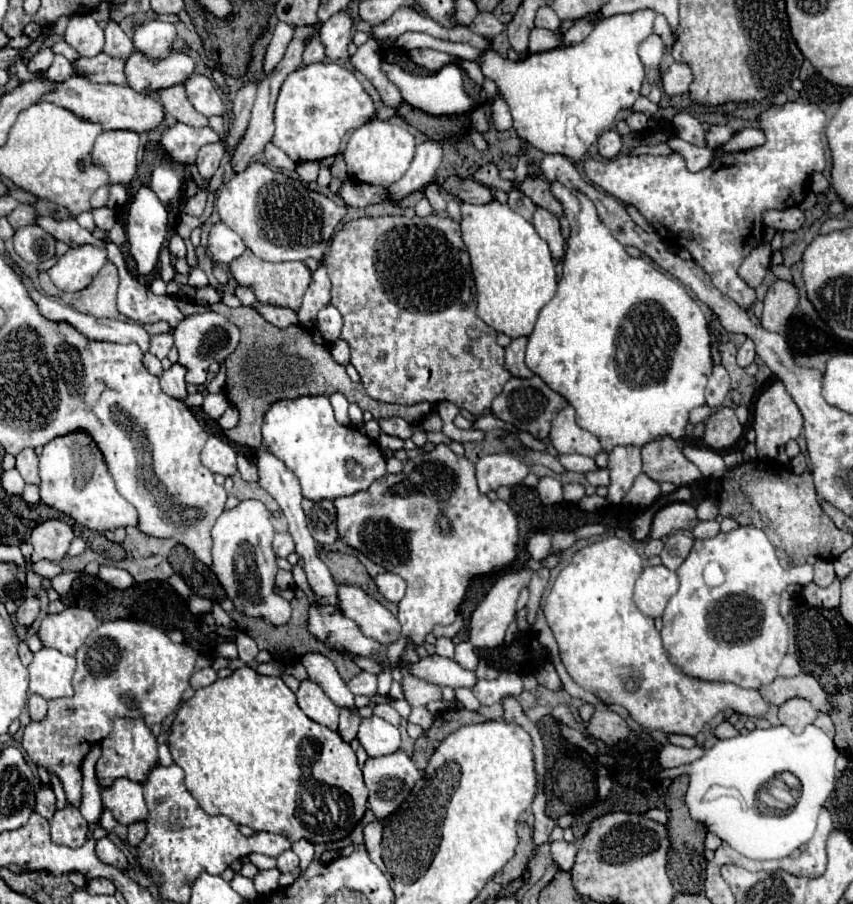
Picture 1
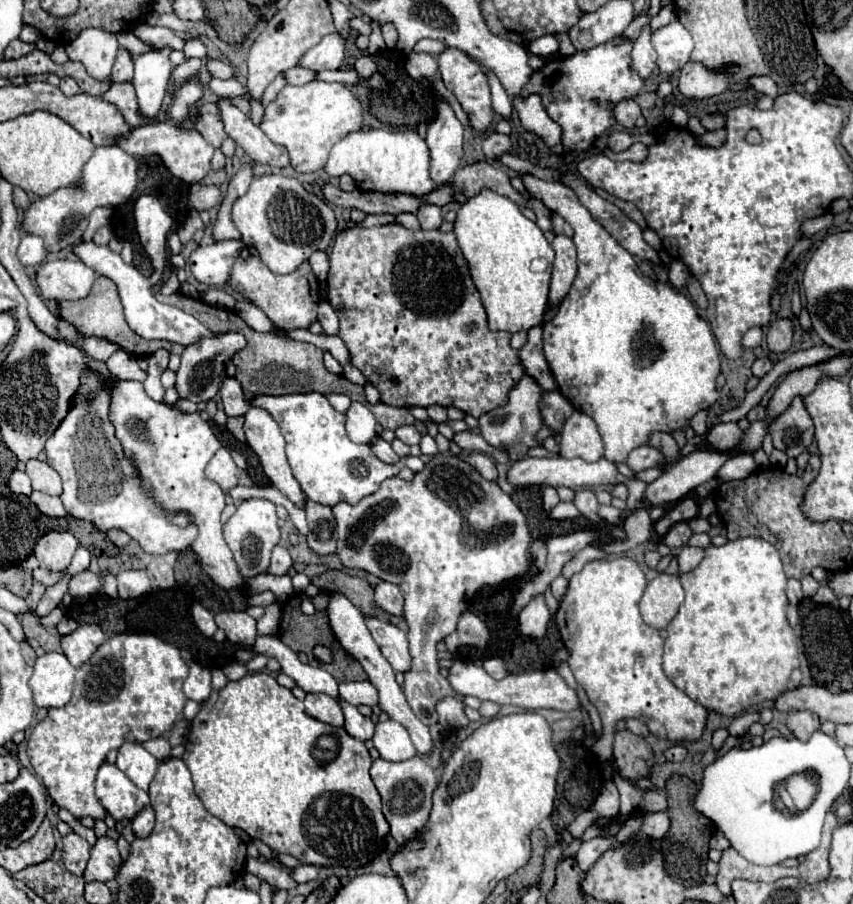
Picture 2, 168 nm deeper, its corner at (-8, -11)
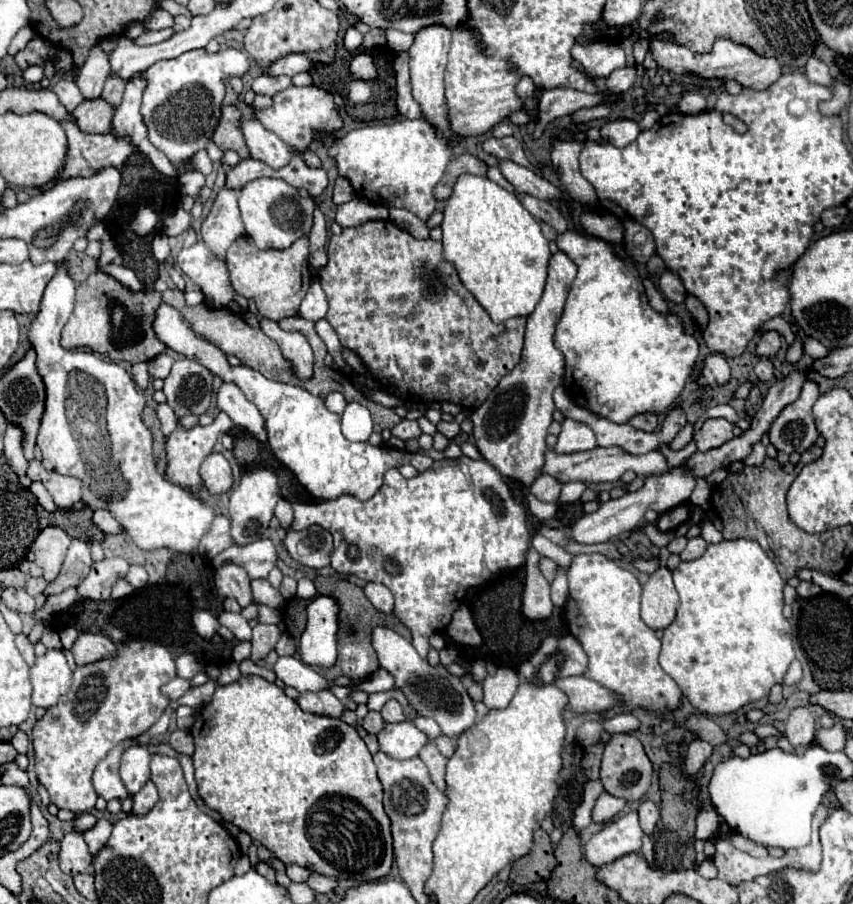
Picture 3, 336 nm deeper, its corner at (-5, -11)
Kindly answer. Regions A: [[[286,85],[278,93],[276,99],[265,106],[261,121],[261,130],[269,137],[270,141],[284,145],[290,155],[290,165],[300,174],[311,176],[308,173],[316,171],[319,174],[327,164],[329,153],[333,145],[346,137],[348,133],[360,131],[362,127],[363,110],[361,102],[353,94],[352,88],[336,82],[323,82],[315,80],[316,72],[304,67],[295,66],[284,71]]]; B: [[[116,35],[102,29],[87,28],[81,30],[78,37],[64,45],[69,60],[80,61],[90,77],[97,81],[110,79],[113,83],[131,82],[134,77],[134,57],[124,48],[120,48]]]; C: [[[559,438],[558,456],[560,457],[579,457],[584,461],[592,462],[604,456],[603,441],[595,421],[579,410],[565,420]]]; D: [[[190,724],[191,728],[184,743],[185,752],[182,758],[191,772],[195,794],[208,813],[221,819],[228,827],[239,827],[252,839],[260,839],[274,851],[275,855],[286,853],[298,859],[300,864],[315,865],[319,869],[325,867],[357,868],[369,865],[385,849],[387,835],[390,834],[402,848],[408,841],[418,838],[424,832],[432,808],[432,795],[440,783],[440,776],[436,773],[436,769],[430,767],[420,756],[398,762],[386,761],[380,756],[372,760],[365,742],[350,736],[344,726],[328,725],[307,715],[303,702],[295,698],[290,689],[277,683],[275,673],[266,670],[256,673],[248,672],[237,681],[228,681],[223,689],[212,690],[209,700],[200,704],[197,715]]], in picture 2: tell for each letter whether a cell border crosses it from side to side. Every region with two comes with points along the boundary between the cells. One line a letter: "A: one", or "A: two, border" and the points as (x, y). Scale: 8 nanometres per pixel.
A: two, border (314, 80), (299, 85), (286, 84)
B: two, border (120, 48), (113, 61), (109, 78)
C: one
D: two, border (372, 760), (369, 776), (381, 797), (381, 811), (388, 823), (390, 833)

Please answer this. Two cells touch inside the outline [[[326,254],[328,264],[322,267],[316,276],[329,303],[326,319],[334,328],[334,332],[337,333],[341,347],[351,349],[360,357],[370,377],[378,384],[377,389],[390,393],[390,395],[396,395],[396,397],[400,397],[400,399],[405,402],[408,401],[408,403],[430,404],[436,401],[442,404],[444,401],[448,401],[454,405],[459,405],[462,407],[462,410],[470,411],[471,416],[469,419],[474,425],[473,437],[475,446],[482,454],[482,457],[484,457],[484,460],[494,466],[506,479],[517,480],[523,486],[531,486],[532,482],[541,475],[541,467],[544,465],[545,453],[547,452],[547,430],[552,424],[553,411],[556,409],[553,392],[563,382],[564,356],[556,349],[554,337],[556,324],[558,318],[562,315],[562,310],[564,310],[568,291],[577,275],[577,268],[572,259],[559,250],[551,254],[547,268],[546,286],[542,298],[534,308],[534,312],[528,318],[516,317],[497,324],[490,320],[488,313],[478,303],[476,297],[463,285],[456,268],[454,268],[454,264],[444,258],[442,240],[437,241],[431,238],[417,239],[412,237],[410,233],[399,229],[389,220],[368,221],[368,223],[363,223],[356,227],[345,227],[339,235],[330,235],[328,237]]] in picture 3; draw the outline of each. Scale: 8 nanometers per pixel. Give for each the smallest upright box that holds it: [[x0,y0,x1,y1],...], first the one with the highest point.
[[316,220,527,412],[469,250,577,486]]

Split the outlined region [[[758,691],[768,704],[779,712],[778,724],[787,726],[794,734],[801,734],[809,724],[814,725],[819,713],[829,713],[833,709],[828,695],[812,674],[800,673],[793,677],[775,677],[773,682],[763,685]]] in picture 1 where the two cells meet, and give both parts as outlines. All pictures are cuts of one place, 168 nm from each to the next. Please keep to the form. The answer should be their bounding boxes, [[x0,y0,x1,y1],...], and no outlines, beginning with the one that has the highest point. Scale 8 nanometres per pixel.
[[758,673,833,713],[776,697,820,734]]

